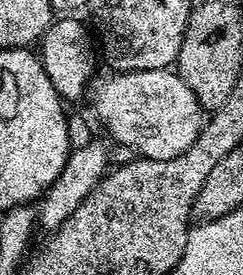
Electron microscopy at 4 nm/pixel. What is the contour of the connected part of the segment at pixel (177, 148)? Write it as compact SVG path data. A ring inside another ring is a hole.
M174 69L106 73L100 73L94 79L89 99L100 124L116 138L119 146L129 146L136 155L149 160L173 160L173 156L181 156L181 152L185 152L198 140L205 125L205 111L193 88L189 88L189 84L185 84L185 80L181 80Z

